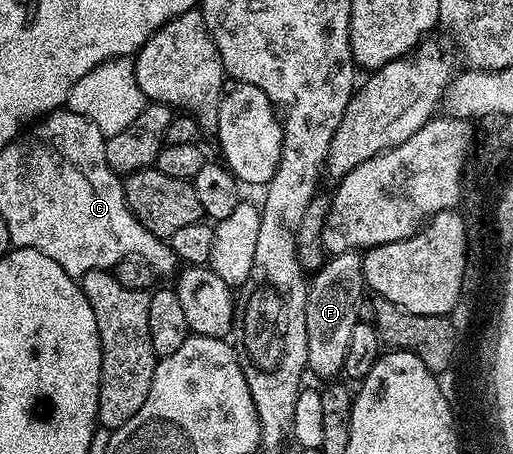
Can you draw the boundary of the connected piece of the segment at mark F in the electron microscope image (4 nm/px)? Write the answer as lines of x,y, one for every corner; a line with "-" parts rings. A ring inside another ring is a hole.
359,252
329,256
321,268
311,274
306,299
306,355
311,376
313,373
316,377
332,379
343,370
350,334
358,320
356,303
365,293
364,262

